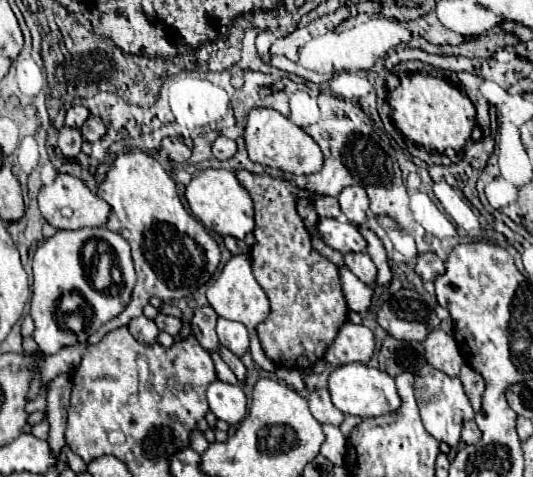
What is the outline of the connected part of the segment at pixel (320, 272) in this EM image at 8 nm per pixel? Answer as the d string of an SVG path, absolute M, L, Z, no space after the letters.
M238 171L238 181L250 193L256 211L256 243L250 249L252 271L270 299L270 315L256 327L266 357L276 365L308 371L324 357L340 325L348 319L338 267L322 257L310 243L310 233L296 211L298 199L314 201L318 195L296 187L284 177Z

